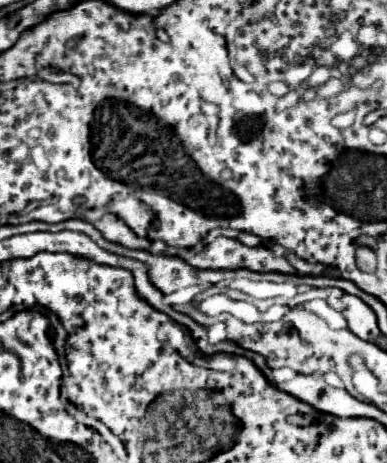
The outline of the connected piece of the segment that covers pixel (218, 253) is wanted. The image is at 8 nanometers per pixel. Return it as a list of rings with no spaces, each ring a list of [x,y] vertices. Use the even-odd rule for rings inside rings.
[[[219,236],[211,244],[203,246],[203,250],[197,252],[195,256],[191,256],[187,262],[199,270],[249,268],[249,270],[257,270],[257,272],[295,272],[293,268],[289,268],[287,262],[279,268],[269,268],[267,262],[245,262],[245,244],[231,240],[231,238],[223,238],[223,236]]]

